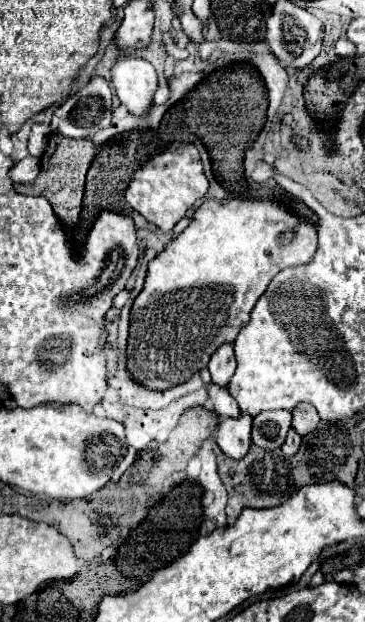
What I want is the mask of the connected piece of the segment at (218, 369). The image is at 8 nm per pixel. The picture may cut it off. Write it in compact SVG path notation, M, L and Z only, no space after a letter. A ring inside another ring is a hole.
M224 344L216 350L216 354L212 354L210 362L208 362L208 370L212 374L212 384L216 386L228 386L232 374L234 374L236 362L234 362L234 350L232 344Z

